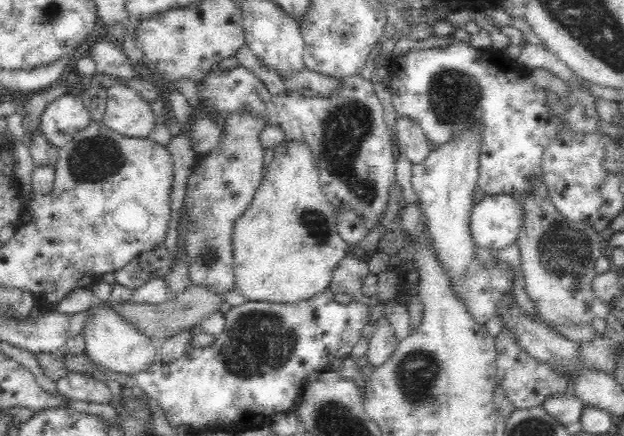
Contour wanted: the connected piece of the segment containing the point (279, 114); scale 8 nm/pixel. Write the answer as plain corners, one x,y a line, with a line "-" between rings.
244,67
229,69
214,68
197,86
198,94
216,110
223,112
252,112
266,120
266,124
279,125
285,133
286,140
302,140
306,142
319,167
319,178
323,193
334,208
352,208
356,214
364,216
370,222
387,208
389,189
396,180
396,168
393,161
391,137
387,133
383,121
383,105
375,95
371,81
361,75
348,76
341,79
344,87
330,97
303,97
297,91
288,91
272,95
267,87
250,70

